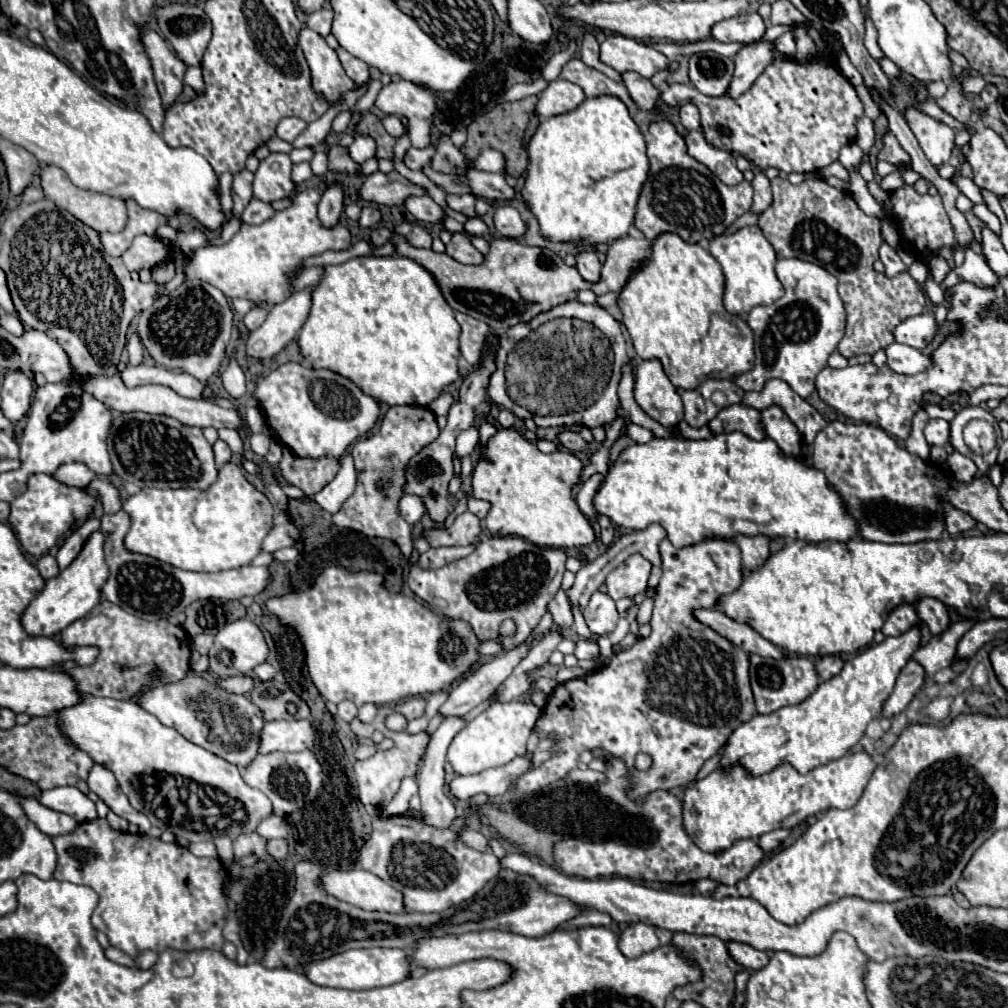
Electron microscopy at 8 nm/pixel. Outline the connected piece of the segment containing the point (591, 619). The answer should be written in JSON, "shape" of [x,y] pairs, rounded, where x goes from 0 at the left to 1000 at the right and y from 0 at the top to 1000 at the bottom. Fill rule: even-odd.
{"shape":[[[589,587],[581,605],[579,605],[579,615],[581,615],[583,623],[591,631],[597,631],[611,623],[613,613],[615,611],[611,607],[611,597],[599,587]]]}

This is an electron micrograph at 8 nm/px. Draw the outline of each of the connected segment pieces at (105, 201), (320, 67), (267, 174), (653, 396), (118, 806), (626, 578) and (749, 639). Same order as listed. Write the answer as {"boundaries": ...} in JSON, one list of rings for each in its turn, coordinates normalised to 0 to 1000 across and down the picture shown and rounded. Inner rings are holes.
{"boundaries":[[[[42,165],[40,181],[42,181],[46,196],[50,196],[58,206],[63,206],[63,208],[71,210],[71,214],[75,214],[79,220],[93,226],[95,230],[121,230],[123,228],[123,224],[127,220],[123,198],[111,196],[107,192],[99,192],[99,190],[79,188],[67,179],[65,171],[62,167],[56,167],[56,165]]],[[[300,28],[298,48],[308,65],[310,89],[325,103],[333,103],[341,91],[351,87],[351,79],[345,77],[333,52],[323,44],[319,36],[308,28]]],[[[268,153],[258,161],[252,173],[252,196],[260,200],[274,200],[286,196],[292,188],[290,159],[286,153]]],[[[639,357],[631,365],[629,397],[651,419],[661,425],[671,423],[677,415],[677,397],[663,377],[655,357]]],[[[93,758],[91,764],[89,764],[89,770],[87,770],[87,780],[109,802],[109,806],[113,806],[115,810],[119,810],[119,812],[127,813],[129,817],[137,819],[139,827],[147,827],[147,829],[159,829],[161,827],[161,823],[151,819],[149,813],[141,806],[137,806],[129,800],[127,792],[117,782],[115,772],[111,770],[109,764],[101,762],[99,758]]],[[[627,550],[623,556],[619,556],[619,560],[615,560],[611,565],[603,569],[601,573],[603,589],[609,595],[629,593],[631,589],[641,585],[645,563],[647,560],[639,552]]],[[[690,605],[690,613],[700,621],[708,623],[712,629],[720,631],[726,639],[736,641],[744,649],[754,649],[758,653],[768,653],[768,655],[780,653],[772,641],[758,635],[744,619],[734,619],[718,611],[718,607],[714,605]]]]}

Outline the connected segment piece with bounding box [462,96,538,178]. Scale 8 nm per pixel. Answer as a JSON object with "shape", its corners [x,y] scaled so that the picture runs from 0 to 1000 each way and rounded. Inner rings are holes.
{"shape":[[[532,95],[520,97],[520,99],[512,99],[512,101],[498,101],[494,103],[488,111],[484,111],[482,115],[490,115],[490,117],[472,117],[466,125],[464,125],[464,139],[458,147],[458,151],[464,157],[472,157],[478,149],[482,147],[490,147],[494,151],[498,151],[502,155],[502,163],[504,163],[504,171],[508,175],[516,175],[522,169],[524,163],[524,141],[530,133],[530,129],[534,127],[534,117],[532,117]],[[524,131],[524,137],[522,137]]]}

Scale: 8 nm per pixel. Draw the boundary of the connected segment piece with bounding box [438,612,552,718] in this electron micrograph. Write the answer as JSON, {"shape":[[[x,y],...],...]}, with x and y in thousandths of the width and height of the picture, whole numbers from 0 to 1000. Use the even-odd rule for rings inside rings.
{"shape":[[[542,607],[542,609],[538,611],[534,623],[530,625],[530,629],[522,635],[522,639],[518,639],[518,641],[514,641],[514,643],[510,643],[510,645],[504,645],[504,647],[500,647],[500,649],[494,649],[494,651],[492,651],[488,657],[484,657],[484,659],[472,661],[466,671],[458,673],[454,679],[450,679],[448,685],[444,687],[444,694],[435,702],[435,708],[438,708],[440,712],[444,712],[444,710],[460,710],[460,708],[464,708],[468,702],[472,702],[476,696],[480,696],[482,692],[486,692],[486,688],[508,669],[508,663],[516,657],[516,651],[520,651],[520,647],[524,647],[526,639],[528,639],[530,635],[534,635],[534,633],[536,633],[540,627],[544,627],[546,623],[548,623],[548,611]]]}

